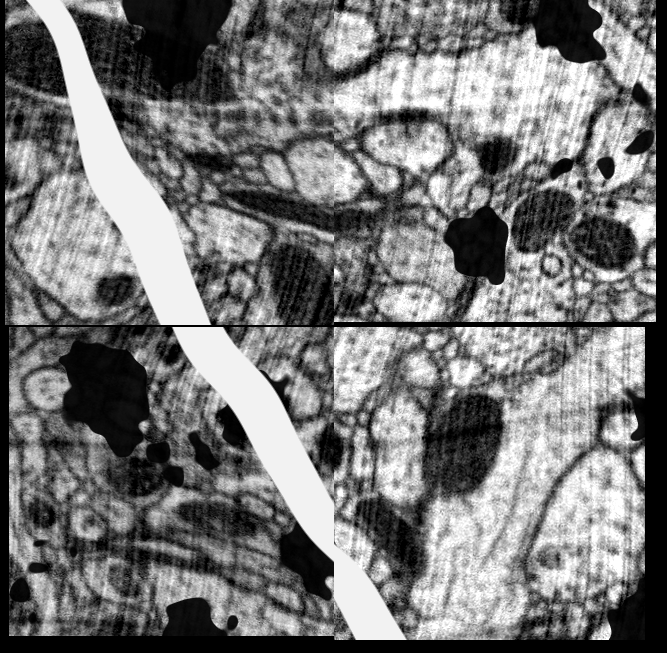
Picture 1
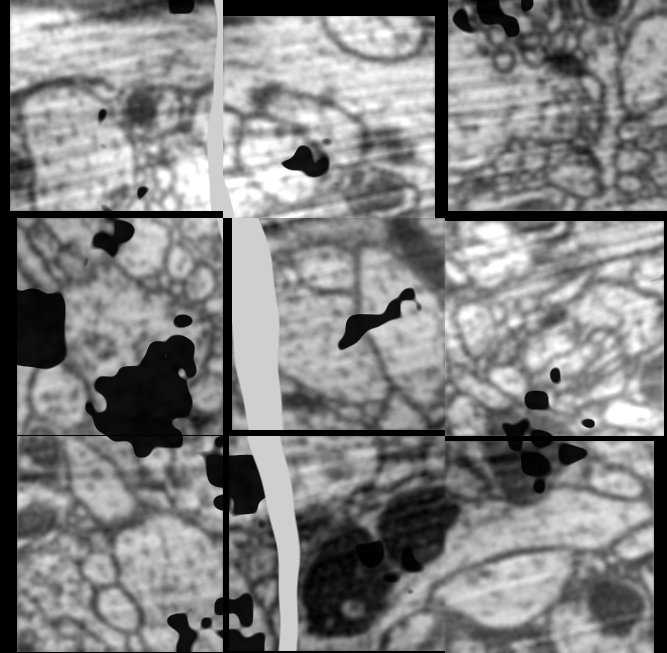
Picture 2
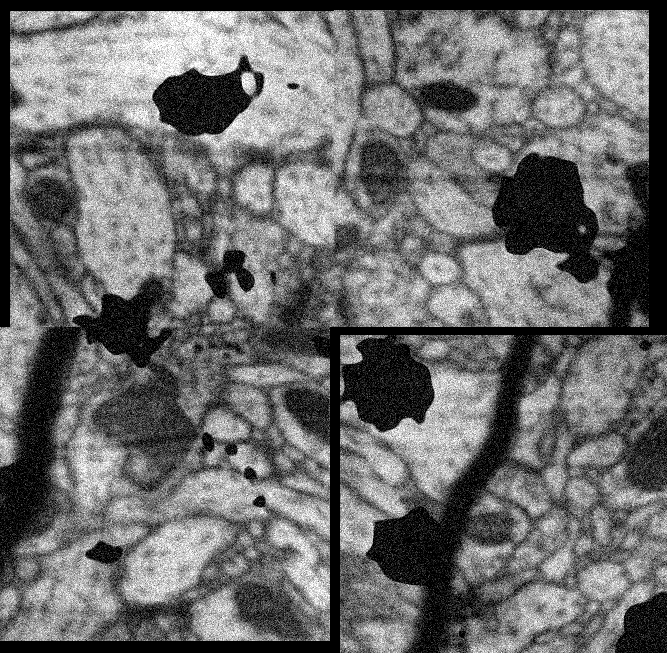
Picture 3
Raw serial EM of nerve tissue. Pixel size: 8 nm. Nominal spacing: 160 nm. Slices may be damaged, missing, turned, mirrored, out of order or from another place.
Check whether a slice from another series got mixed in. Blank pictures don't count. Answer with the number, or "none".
none

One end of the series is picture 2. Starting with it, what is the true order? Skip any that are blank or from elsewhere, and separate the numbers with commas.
2, 3, 1

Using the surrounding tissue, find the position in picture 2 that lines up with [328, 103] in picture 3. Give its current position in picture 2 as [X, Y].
[301, 77]

